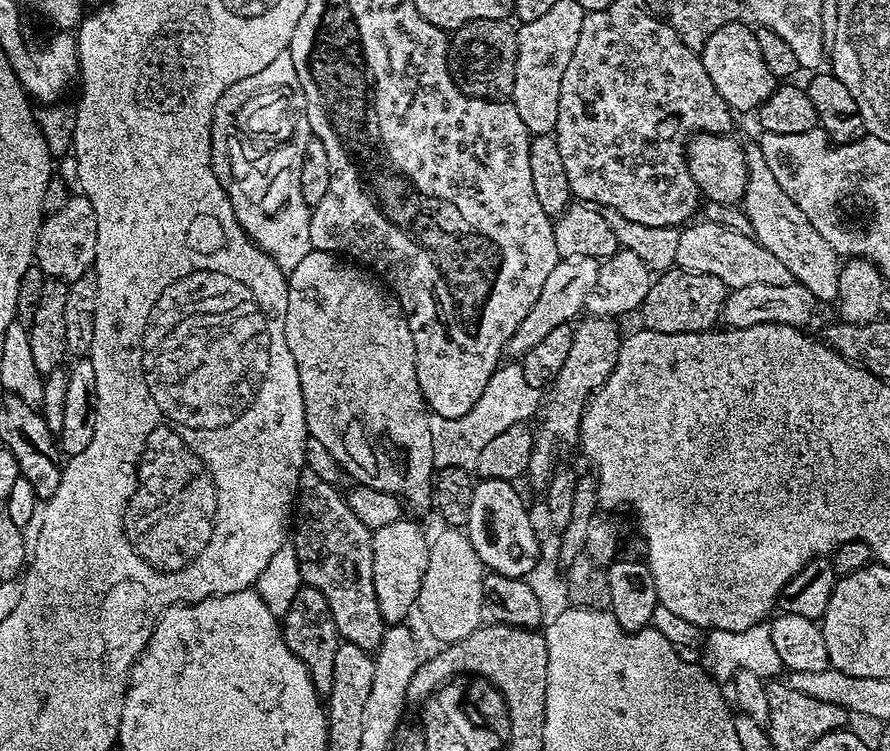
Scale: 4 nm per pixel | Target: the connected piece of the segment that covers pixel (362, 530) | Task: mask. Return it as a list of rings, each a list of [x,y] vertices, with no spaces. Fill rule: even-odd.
[[[307,470],[300,473],[300,486],[296,490],[294,501],[294,524],[296,520],[294,547],[300,567],[300,578],[307,587],[318,590],[326,598],[330,606],[330,614],[334,618],[334,626],[343,643],[375,650],[380,647],[386,625],[378,610],[377,598],[374,594],[373,529],[362,526],[358,514],[350,510],[348,501],[345,495],[339,492],[340,490],[337,485],[318,478],[318,474]]]

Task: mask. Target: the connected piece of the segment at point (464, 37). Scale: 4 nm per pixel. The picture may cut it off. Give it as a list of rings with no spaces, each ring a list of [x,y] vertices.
[[[475,20],[451,33],[448,69],[462,94],[499,101],[511,97],[516,69],[517,29],[510,25],[508,20]]]

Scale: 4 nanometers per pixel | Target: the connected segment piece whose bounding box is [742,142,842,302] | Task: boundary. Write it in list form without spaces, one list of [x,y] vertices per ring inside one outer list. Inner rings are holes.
[[[759,143],[747,145],[744,148],[744,158],[748,167],[748,181],[742,209],[753,226],[753,237],[785,264],[793,281],[806,286],[806,290],[814,294],[817,302],[835,301],[839,294],[842,264],[830,242],[826,242],[826,238],[822,238],[822,234],[818,234],[818,230],[810,226],[810,218],[806,218],[806,214],[802,214],[802,210],[798,210],[795,202],[788,197],[786,190],[778,186],[774,174],[770,174],[770,166],[766,166],[766,158],[762,158]]]

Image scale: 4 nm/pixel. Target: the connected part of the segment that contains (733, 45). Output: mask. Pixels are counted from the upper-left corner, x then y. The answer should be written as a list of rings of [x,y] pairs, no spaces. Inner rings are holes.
[[[744,22],[726,24],[714,30],[698,55],[702,66],[706,66],[706,74],[710,74],[710,82],[714,82],[714,90],[722,94],[733,113],[755,113],[778,86],[777,76],[772,73],[770,66],[766,66],[762,50],[758,50],[755,31],[751,27],[748,29]]]

